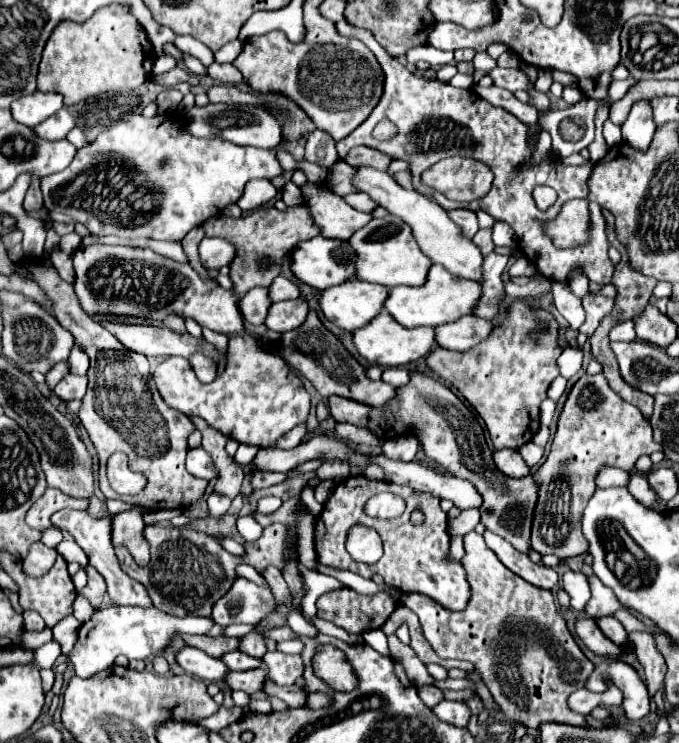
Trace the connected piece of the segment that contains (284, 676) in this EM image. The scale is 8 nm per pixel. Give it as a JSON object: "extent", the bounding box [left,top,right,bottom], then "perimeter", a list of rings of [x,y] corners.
{"extent":[263,651,302,686],"perimeter":[[[280,651],[267,652],[263,658],[269,667],[268,676],[280,686],[292,686],[298,676],[302,676],[302,658],[298,654],[286,654]]]}

